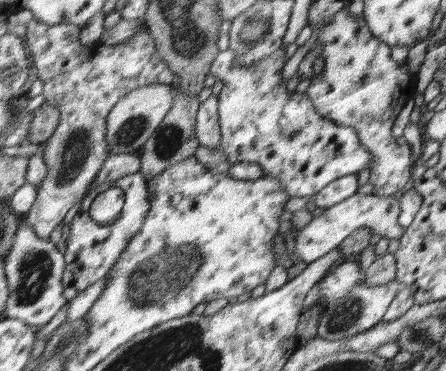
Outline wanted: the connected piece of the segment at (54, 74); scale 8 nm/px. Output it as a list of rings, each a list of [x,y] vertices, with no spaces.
[[[38,17],[26,24],[27,47],[32,63],[38,69],[38,78],[44,80],[46,101],[62,110],[60,127],[46,143],[43,152],[48,167],[47,177],[40,185],[38,201],[25,217],[42,239],[50,240],[56,227],[71,219],[78,203],[83,202],[88,188],[112,156],[108,121],[116,105],[136,89],[154,83],[171,85],[177,77],[169,63],[161,59],[158,43],[145,17],[140,22],[142,28],[134,38],[120,45],[102,43],[90,59],[86,59],[88,55],[80,41],[83,29],[80,24],[47,25]]]

